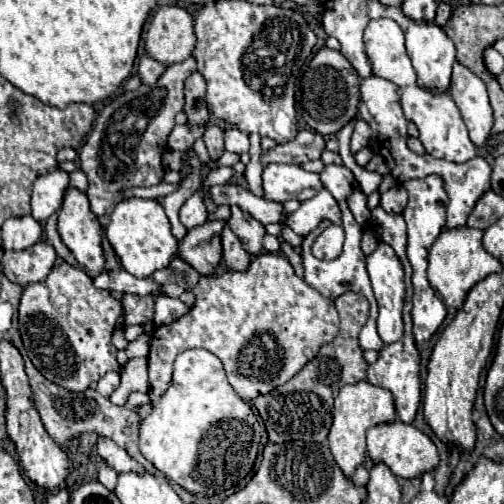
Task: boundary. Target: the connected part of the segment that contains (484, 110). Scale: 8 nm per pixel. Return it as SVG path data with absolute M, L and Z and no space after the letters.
M456 62L452 72L450 96L460 110L460 116L470 132L470 140L476 146L482 146L492 130L492 108L484 82L466 66Z

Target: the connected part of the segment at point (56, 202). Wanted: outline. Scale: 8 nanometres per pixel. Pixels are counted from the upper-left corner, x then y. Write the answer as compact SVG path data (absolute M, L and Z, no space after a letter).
M58 168L58 172L40 176L34 182L34 190L32 190L34 220L44 222L48 216L52 216L60 208L62 196L64 196L68 184L70 184L70 176L68 176L68 172L64 172L60 168Z

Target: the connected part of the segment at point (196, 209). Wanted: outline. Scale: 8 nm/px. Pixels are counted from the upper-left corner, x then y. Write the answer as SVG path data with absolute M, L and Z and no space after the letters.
M200 190L194 192L194 196L190 196L182 208L180 208L180 222L184 224L186 230L192 230L196 226L202 226L208 220L208 210L204 204L204 196Z

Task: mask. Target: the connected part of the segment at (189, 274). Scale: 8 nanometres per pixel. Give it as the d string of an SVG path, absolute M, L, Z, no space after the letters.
M176 256L166 270L154 272L154 282L158 284L158 294L170 296L170 298L180 298L182 292L192 290L194 284L198 282L198 278L200 278L200 274L190 264L186 264L186 260L182 260L180 256Z

